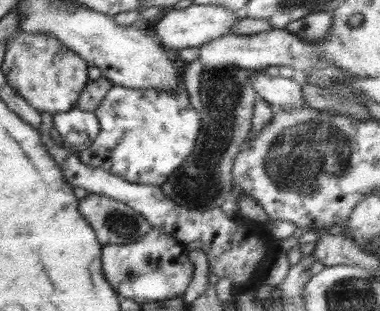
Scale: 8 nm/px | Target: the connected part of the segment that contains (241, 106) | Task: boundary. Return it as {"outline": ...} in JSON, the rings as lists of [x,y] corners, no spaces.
{"outline":[[[234,65],[225,67],[203,68],[200,76],[200,100],[202,102],[202,124],[198,138],[194,144],[192,154],[184,160],[184,164],[178,170],[166,178],[164,184],[160,184],[166,197],[176,201],[176,204],[198,210],[210,210],[220,207],[225,199],[232,197],[231,173],[234,157],[238,154],[246,136],[252,126],[253,108],[256,102],[257,93],[253,89],[252,77],[253,71],[250,69],[239,68]]]}

